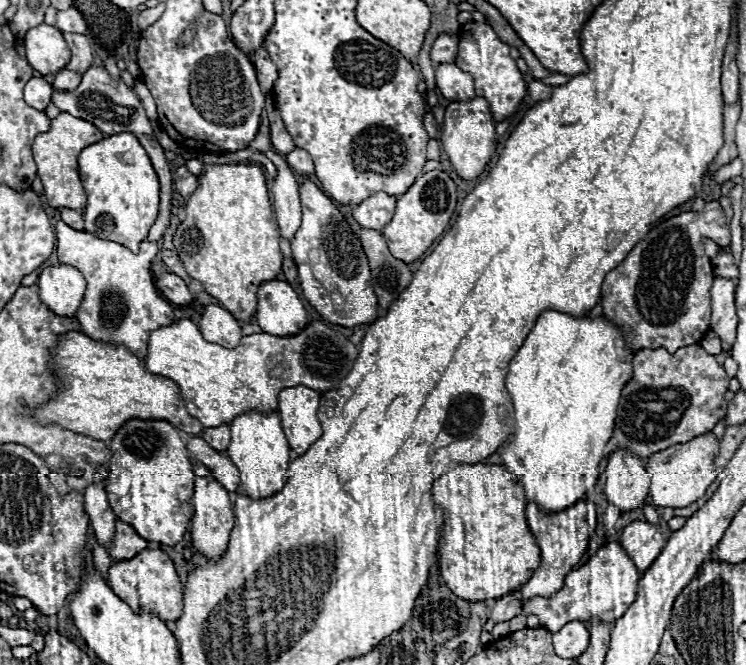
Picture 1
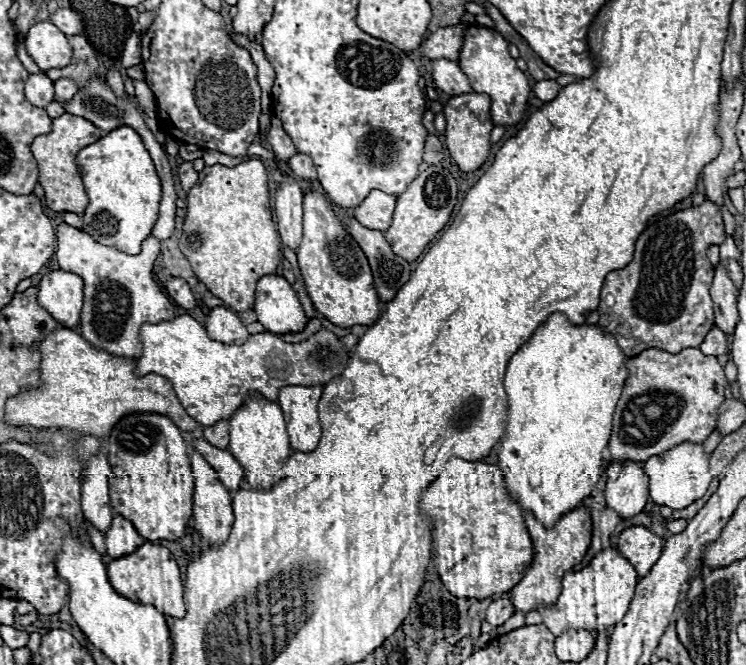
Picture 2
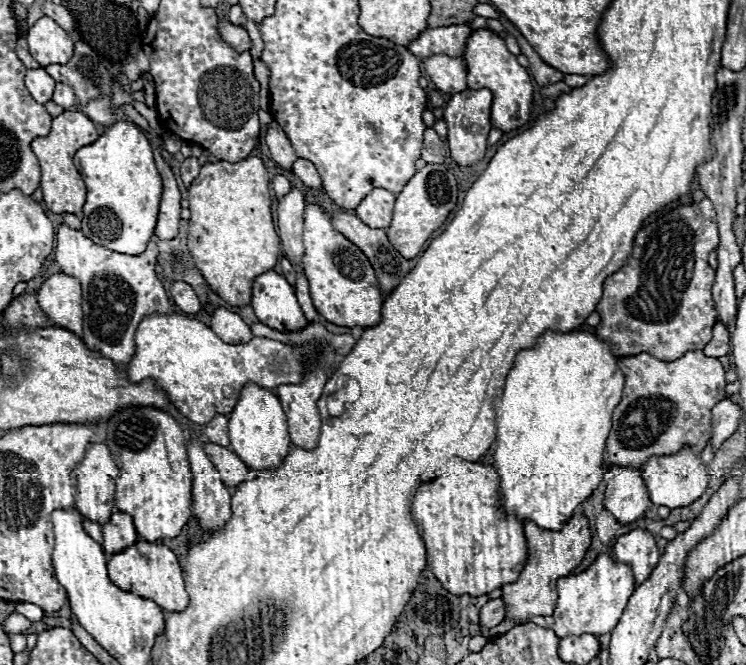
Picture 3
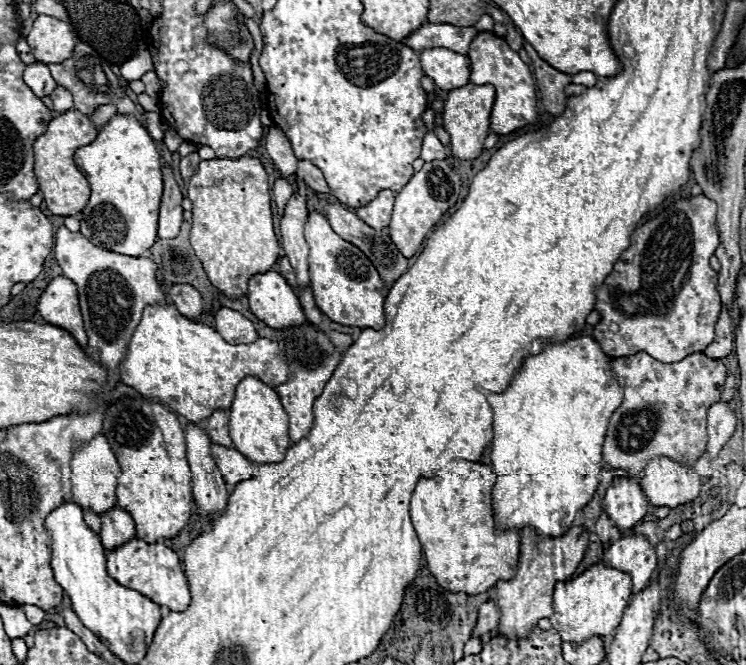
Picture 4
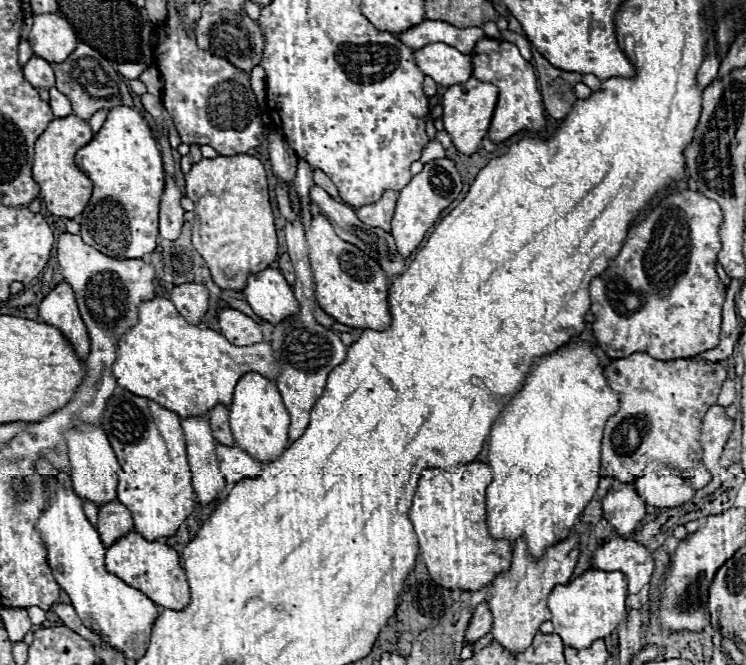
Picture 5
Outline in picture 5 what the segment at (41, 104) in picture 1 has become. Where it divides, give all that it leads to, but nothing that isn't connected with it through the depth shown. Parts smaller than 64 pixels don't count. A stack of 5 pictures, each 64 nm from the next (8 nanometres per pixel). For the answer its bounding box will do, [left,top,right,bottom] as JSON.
[24,56,54,88]

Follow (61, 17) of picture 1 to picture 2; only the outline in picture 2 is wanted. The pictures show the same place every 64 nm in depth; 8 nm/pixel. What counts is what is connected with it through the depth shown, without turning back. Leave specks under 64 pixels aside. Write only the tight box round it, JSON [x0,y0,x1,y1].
[50,8,82,36]

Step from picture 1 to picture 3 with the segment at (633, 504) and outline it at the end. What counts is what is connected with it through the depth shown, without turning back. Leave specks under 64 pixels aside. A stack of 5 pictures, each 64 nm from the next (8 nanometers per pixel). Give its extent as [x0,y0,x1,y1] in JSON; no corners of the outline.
[604,468,650,524]

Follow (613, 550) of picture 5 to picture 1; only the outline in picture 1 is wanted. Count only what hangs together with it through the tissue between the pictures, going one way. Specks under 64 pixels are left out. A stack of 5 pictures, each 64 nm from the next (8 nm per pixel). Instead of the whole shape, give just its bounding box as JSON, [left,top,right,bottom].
[620,522,666,572]

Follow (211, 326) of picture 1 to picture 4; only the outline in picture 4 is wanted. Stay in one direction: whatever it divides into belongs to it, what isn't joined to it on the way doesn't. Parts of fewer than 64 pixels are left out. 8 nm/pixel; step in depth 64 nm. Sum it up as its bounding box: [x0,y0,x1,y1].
[216,308,258,344]

